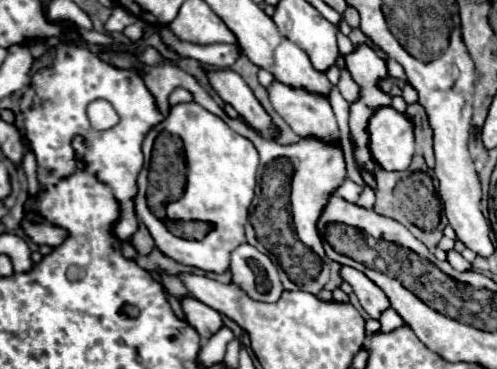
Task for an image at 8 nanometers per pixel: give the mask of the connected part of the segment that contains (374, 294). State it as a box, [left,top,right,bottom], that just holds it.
[339,266,389,320]

